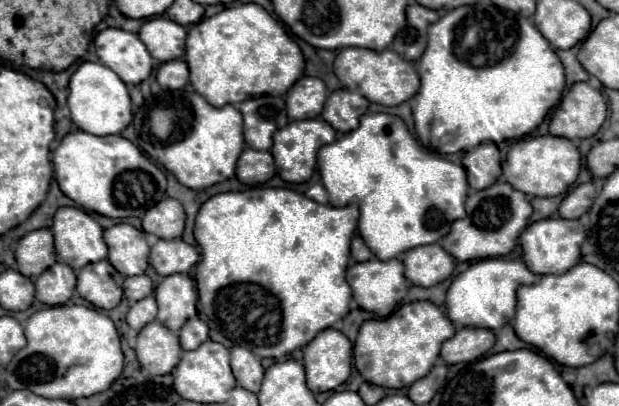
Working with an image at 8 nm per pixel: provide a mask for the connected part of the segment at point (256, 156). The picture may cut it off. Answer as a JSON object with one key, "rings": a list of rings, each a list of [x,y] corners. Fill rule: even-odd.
{"rings":[[[246,148],[240,154],[238,166],[236,166],[236,176],[242,184],[258,186],[258,184],[268,182],[274,174],[276,174],[276,166],[274,166],[274,160],[272,160],[270,152],[260,152],[260,150]]]}

